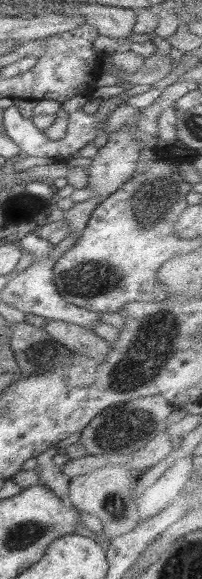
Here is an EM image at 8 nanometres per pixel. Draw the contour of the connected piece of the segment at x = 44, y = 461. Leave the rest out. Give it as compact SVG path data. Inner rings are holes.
M55 446L47 449L47 452L38 454L36 459L38 460L38 469L40 470L40 480L45 482L54 493L58 496L64 504L68 507L72 506L69 494L70 478L62 473L61 466L53 463L53 456L58 454L55 452Z

